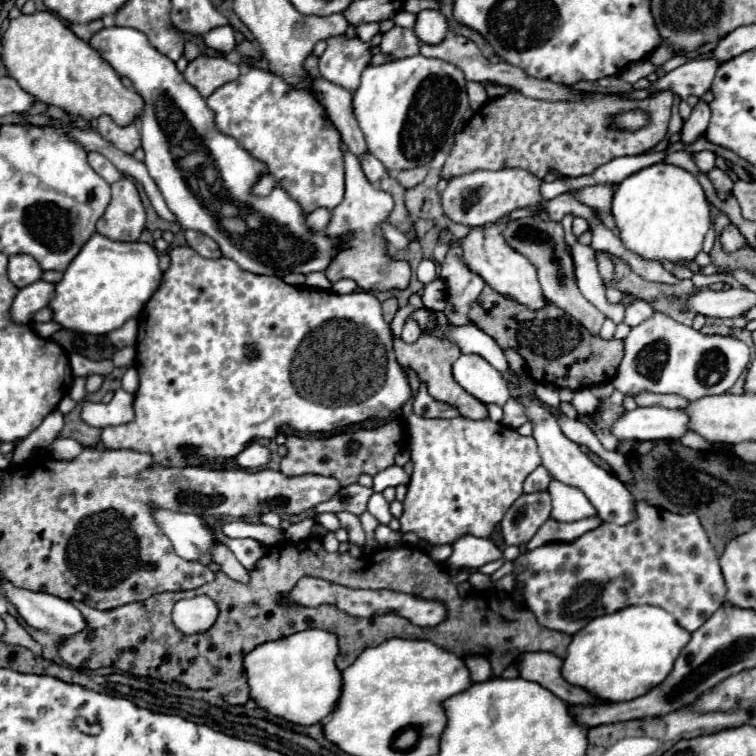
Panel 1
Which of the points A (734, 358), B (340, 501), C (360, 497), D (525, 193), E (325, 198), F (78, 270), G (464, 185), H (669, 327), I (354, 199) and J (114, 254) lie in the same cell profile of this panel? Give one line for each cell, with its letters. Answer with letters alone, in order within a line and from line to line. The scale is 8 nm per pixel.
A H
B C
D G
E
F J
I

